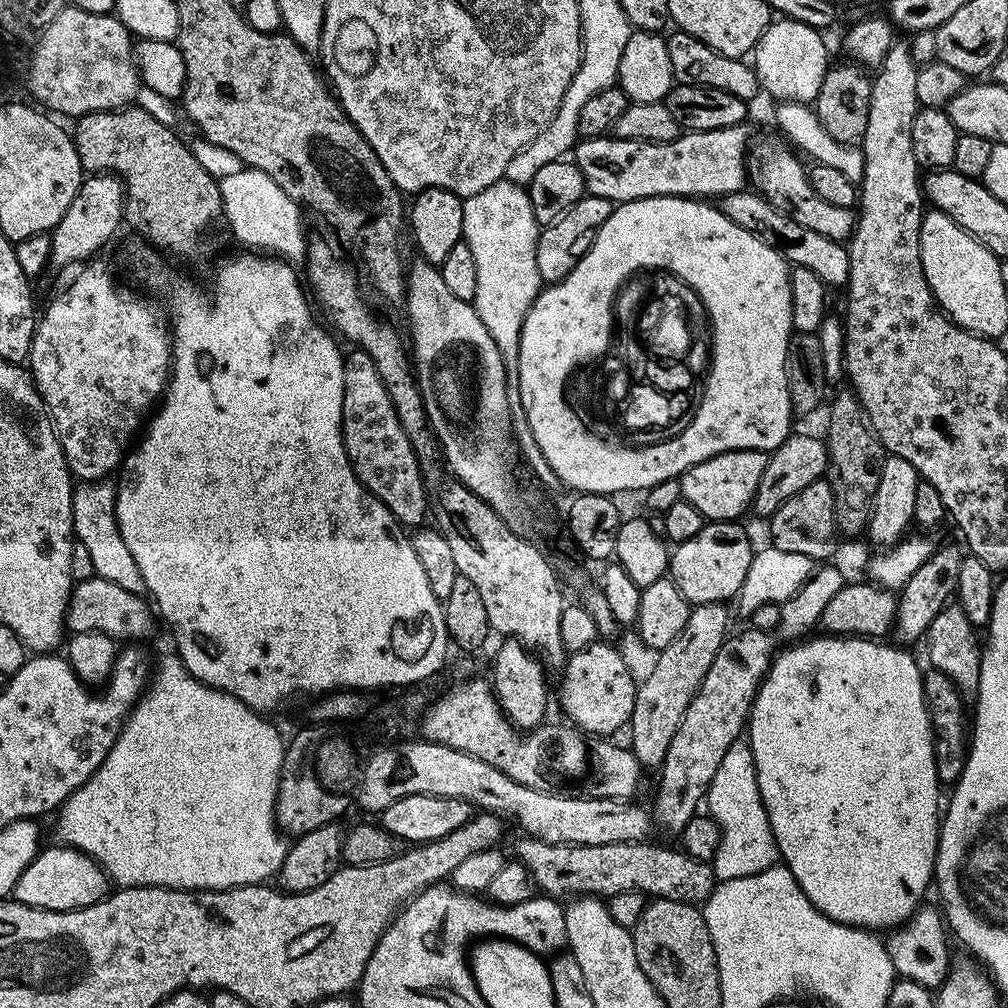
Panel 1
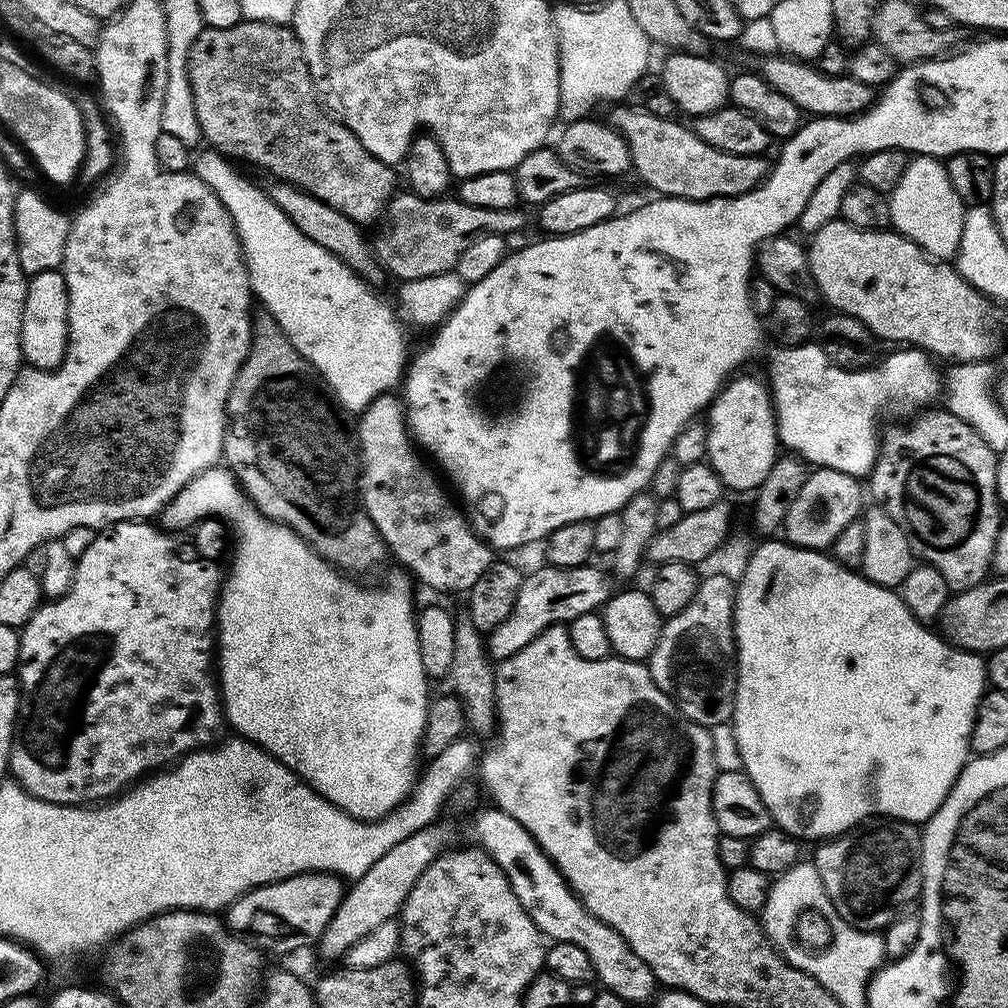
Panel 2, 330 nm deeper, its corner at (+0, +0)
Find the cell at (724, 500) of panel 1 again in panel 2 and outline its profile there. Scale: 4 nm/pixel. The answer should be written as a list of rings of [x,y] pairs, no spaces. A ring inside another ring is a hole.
[[[736,374],[716,393],[712,403],[706,409],[708,451],[707,463],[711,464],[718,478],[722,478],[725,489],[736,492],[748,492],[759,488],[760,484],[770,474],[776,457],[781,451],[780,437],[776,434],[776,409],[772,406],[772,393],[769,385],[756,376],[740,376]]]

